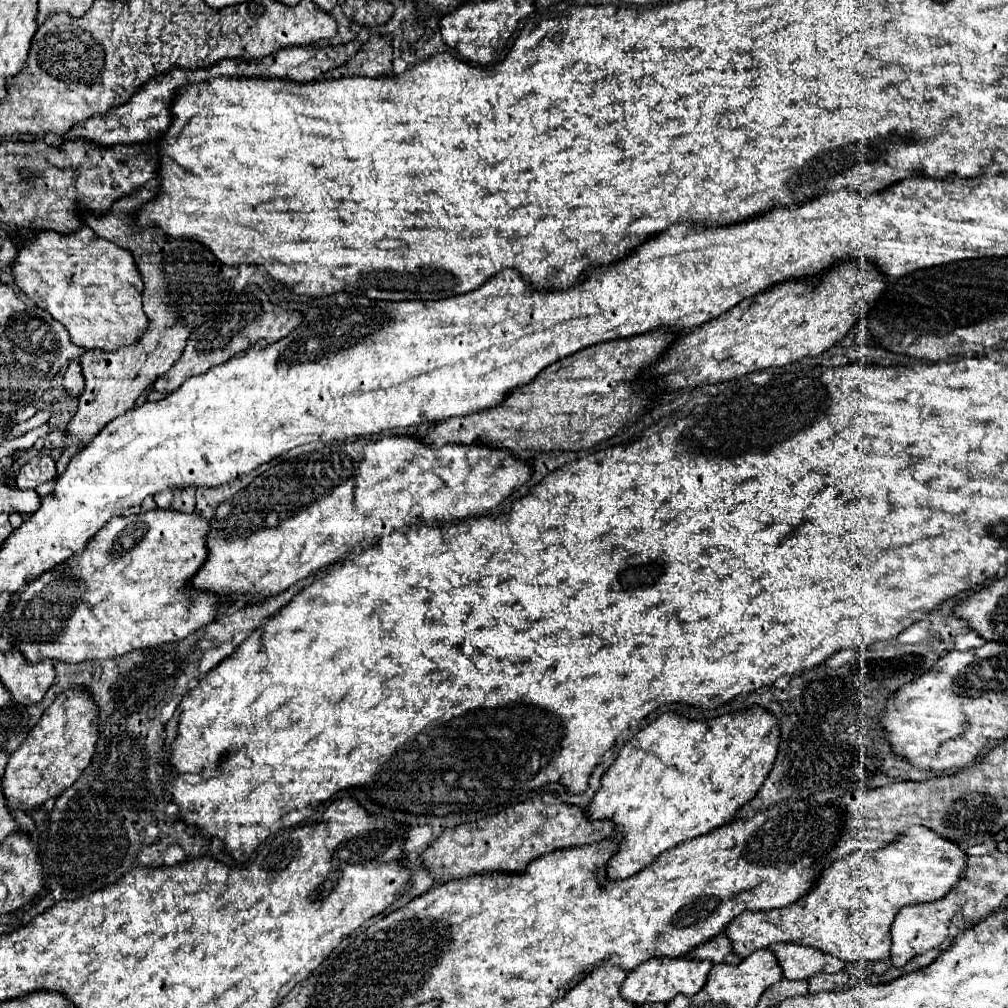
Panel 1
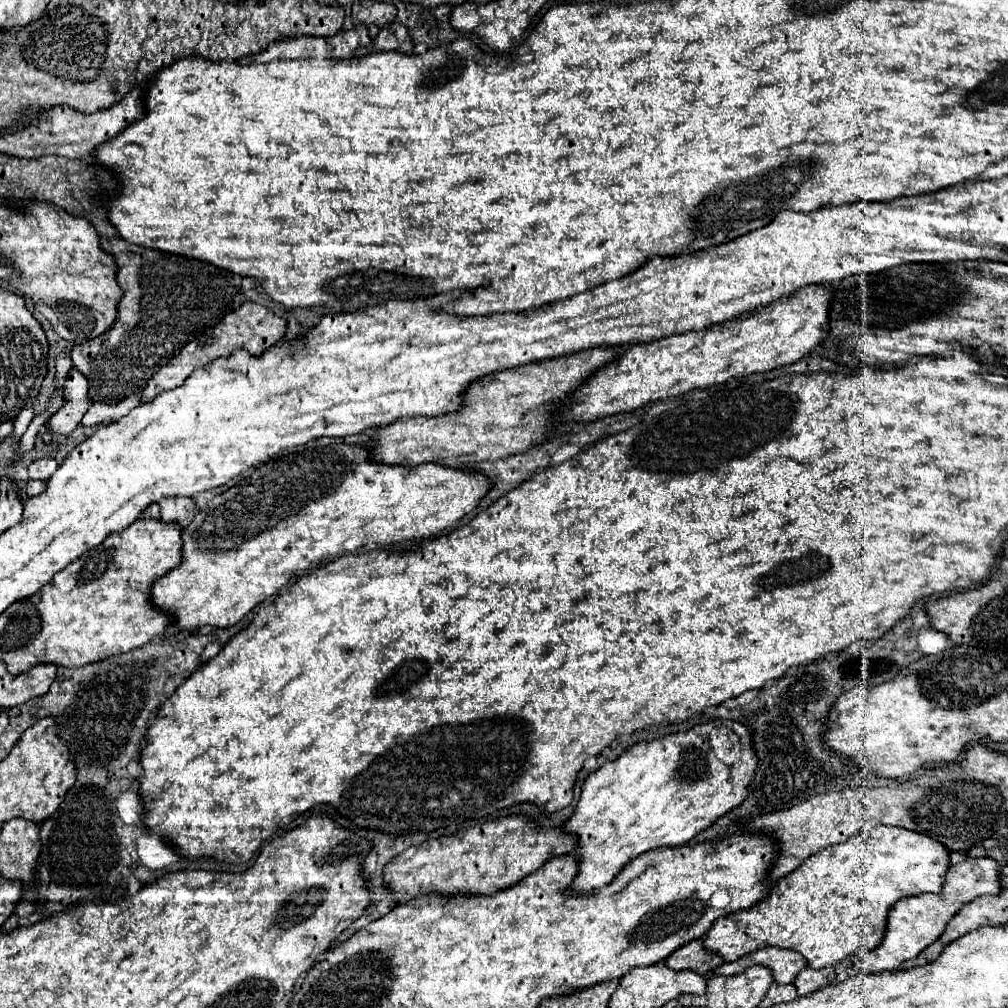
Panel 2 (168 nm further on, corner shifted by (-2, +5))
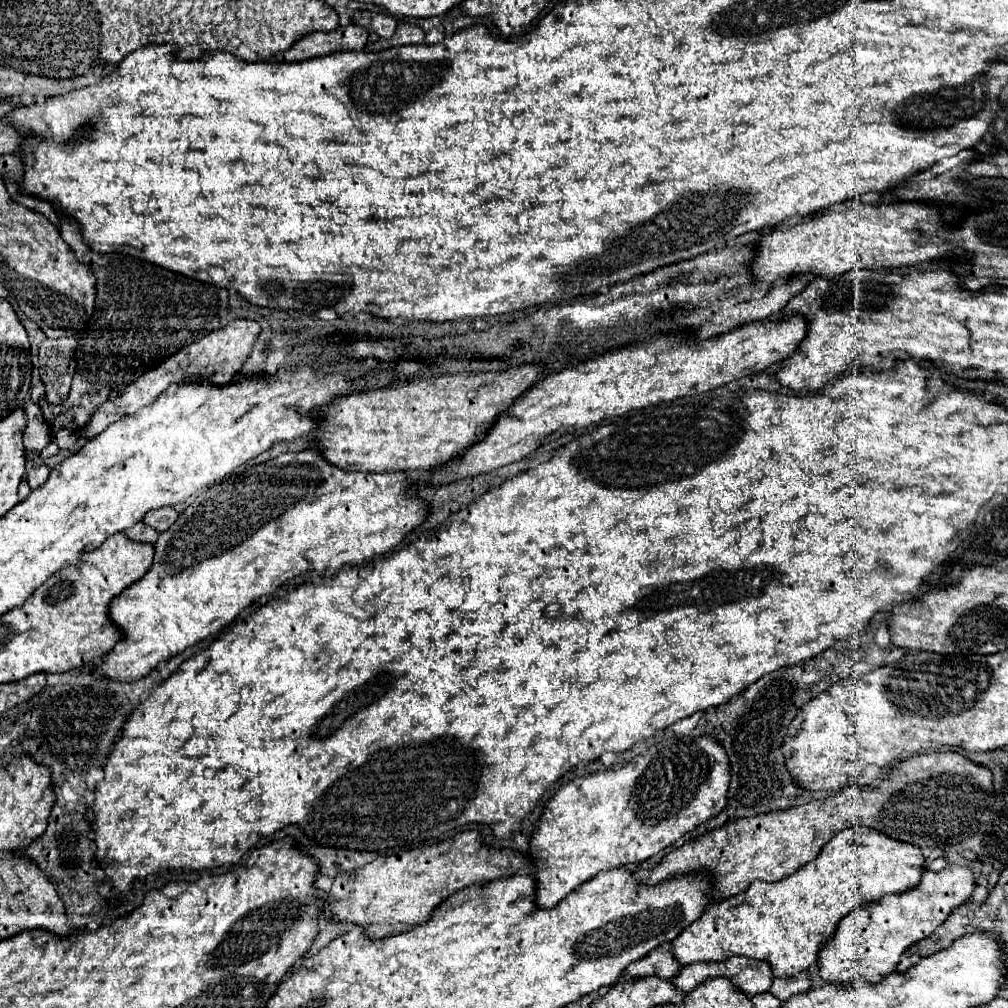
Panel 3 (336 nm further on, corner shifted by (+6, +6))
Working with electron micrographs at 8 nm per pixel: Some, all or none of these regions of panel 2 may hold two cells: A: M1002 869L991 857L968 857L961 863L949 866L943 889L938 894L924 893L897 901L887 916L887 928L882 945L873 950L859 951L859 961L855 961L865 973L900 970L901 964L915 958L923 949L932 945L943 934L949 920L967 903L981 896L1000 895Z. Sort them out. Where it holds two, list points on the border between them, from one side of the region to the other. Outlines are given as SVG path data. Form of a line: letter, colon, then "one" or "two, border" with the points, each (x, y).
A: one

